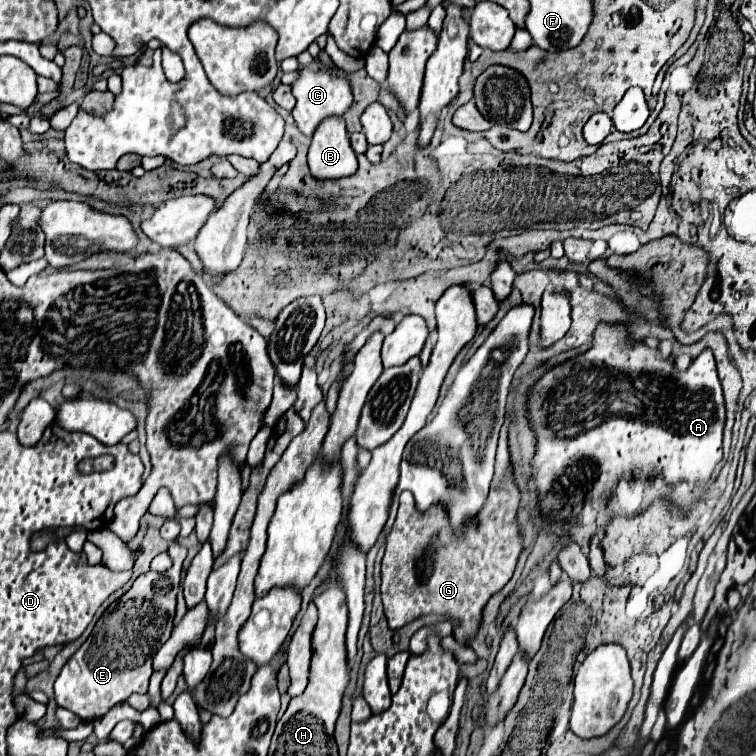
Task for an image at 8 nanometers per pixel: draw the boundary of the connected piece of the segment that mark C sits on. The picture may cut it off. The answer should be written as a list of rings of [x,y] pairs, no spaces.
[[[301,68],[301,76],[293,82],[293,96],[297,98],[297,104],[293,108],[293,118],[299,126],[299,130],[311,138],[315,128],[329,116],[343,116],[351,104],[353,104],[353,94],[349,88],[349,82],[345,78],[333,78],[323,70],[311,72],[309,68]]]

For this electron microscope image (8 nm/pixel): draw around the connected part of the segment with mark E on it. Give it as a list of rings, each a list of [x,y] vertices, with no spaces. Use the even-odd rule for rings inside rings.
[[[171,544],[169,556],[173,566],[163,574],[141,574],[121,596],[121,600],[105,610],[91,636],[61,668],[61,674],[55,680],[55,702],[85,722],[101,718],[115,704],[125,702],[133,692],[147,692],[149,678],[153,674],[151,660],[169,640],[173,628],[175,598],[179,592],[181,564],[187,556],[187,548],[181,544]]]

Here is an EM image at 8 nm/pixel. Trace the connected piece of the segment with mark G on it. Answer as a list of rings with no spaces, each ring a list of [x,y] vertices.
[[[509,420],[499,436],[495,476],[487,504],[483,506],[483,512],[479,512],[475,528],[463,536],[465,540],[451,540],[447,520],[443,520],[443,508],[431,508],[429,514],[419,516],[411,492],[402,492],[397,520],[387,536],[387,550],[381,562],[381,598],[385,616],[393,630],[417,620],[419,616],[439,614],[453,620],[453,638],[463,646],[471,646],[471,640],[477,636],[483,622],[485,604],[509,582],[521,552],[521,540],[515,520],[519,490],[513,484],[509,464],[507,426]]]

